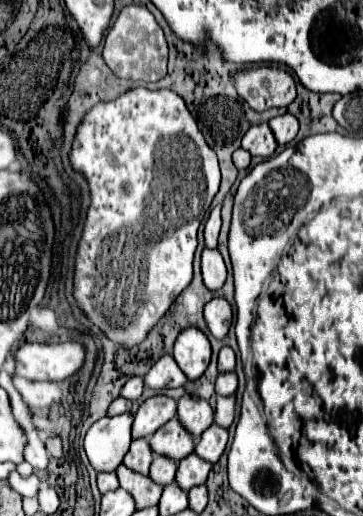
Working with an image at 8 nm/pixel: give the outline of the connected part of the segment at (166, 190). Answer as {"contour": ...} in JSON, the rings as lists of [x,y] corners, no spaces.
{"contour":[[[137,87],[131,89],[127,93],[123,93],[121,97],[117,97],[115,101],[107,101],[107,103],[99,103],[95,105],[95,109],[91,109],[83,123],[79,125],[75,143],[73,143],[73,151],[71,151],[71,165],[73,169],[81,171],[91,187],[91,207],[87,211],[87,221],[85,221],[85,229],[83,229],[83,239],[79,243],[77,249],[77,261],[75,261],[75,299],[79,303],[79,307],[85,311],[85,315],[115,343],[121,343],[125,347],[133,347],[139,341],[143,341],[149,333],[149,329],[165,315],[165,311],[169,309],[169,305],[177,299],[177,295],[191,283],[193,279],[193,259],[195,247],[197,247],[197,229],[207,213],[207,207],[211,205],[213,197],[219,191],[219,163],[217,163],[217,155],[215,151],[205,143],[203,133],[199,131],[193,115],[189,113],[189,109],[185,107],[185,101],[169,91],[169,89],[161,89],[161,91],[149,91],[145,87]]]}

